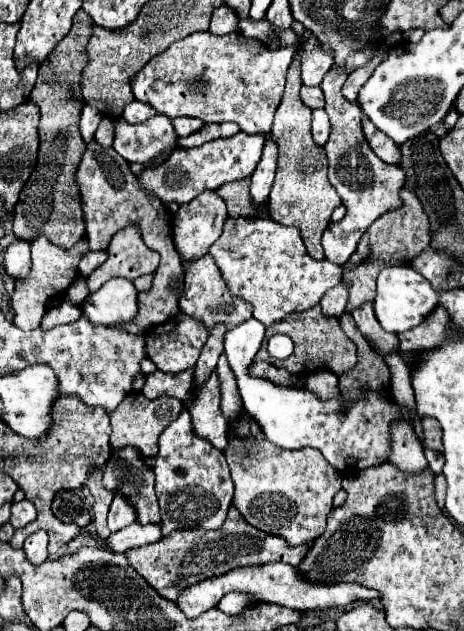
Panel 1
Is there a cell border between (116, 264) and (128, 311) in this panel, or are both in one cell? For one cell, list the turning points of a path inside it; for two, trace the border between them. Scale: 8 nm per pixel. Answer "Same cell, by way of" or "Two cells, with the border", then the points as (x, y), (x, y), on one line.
Two cells, with the border (91, 293), (97, 292), (106, 282), (108, 282), (108, 280), (111, 280), (112, 278), (123, 278), (126, 280), (133, 281)

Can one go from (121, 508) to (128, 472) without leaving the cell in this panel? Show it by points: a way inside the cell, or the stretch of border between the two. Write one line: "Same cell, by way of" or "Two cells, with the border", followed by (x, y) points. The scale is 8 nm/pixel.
Two cells, with the border (115, 493), (120, 492), (120, 494), (123, 494), (134, 505), (135, 511), (137, 512), (137, 521)

